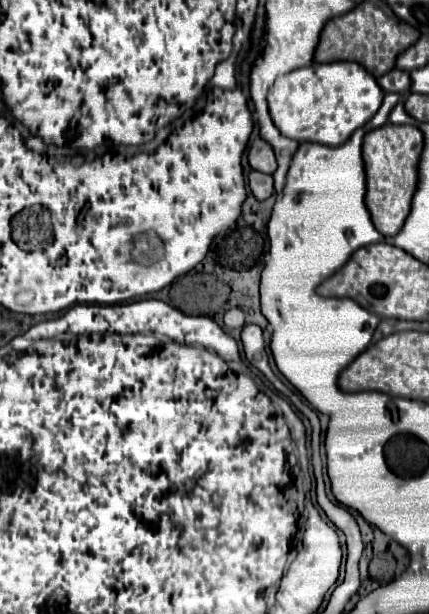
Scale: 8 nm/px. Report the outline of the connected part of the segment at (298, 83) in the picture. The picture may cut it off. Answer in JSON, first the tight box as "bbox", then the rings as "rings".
{"bbox":[267,62,385,146],"rings":[[[355,62],[311,64],[279,76],[269,88],[267,104],[279,132],[297,142],[317,142],[325,146],[343,144],[359,126],[369,122],[379,110],[385,92],[377,80]]]}

